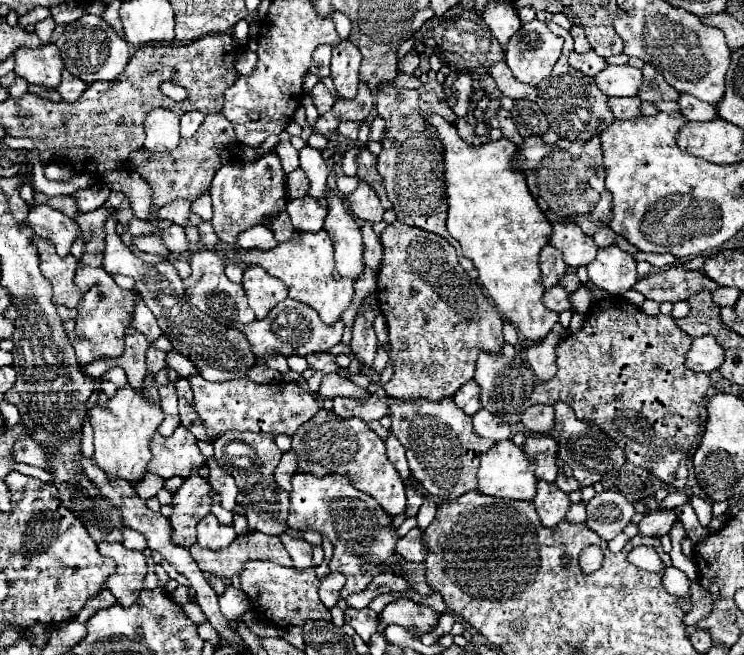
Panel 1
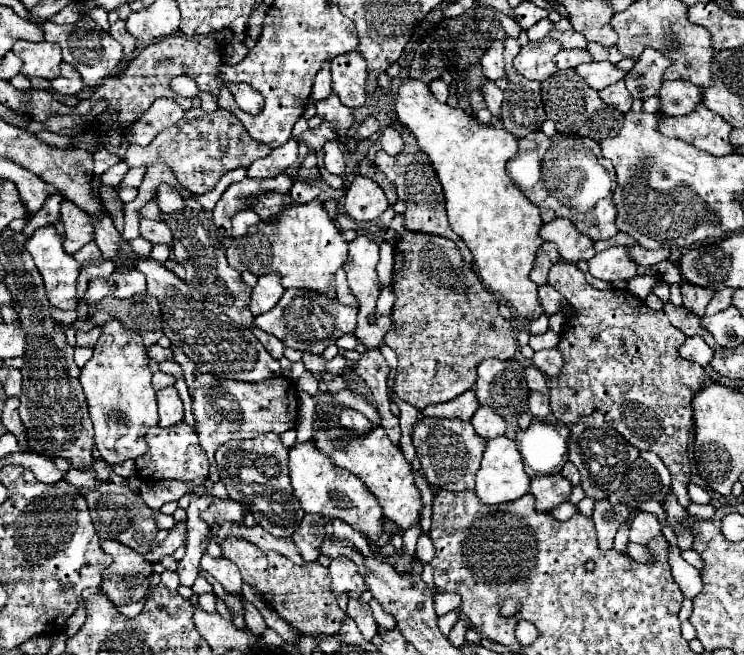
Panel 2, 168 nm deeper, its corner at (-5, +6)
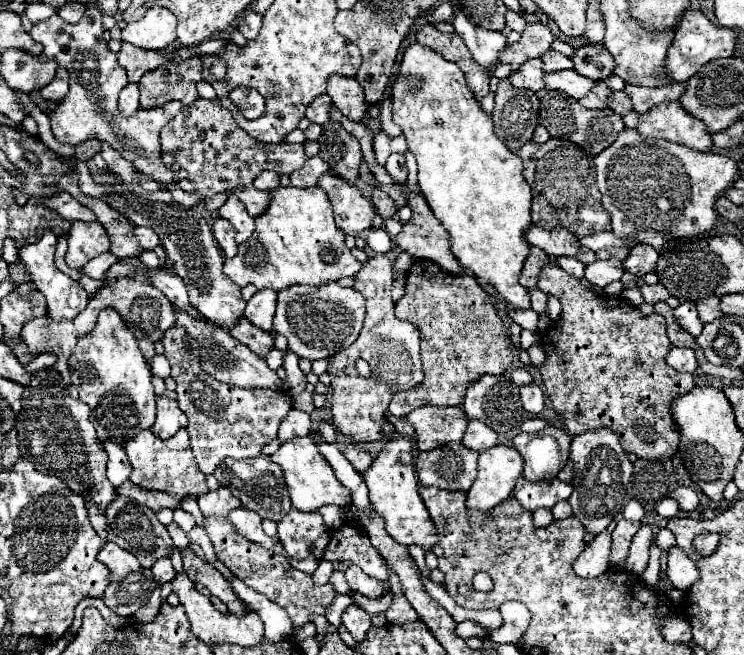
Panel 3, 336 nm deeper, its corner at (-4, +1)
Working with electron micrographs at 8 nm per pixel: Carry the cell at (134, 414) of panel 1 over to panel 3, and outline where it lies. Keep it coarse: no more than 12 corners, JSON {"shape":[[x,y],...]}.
{"shape":[[118,311],[72,349],[100,441],[156,417],[152,373]]}

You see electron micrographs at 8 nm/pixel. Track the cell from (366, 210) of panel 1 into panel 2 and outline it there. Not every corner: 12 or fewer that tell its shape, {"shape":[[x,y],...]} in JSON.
{"shape":[[365,176],[345,190],[345,212],[373,222],[389,202],[377,182]]}

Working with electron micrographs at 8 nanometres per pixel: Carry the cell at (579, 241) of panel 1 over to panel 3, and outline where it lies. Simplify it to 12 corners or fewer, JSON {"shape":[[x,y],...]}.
{"shape":[[530,225],[524,233],[530,245],[550,257],[596,261],[596,253],[582,247],[568,229],[540,229]]}

